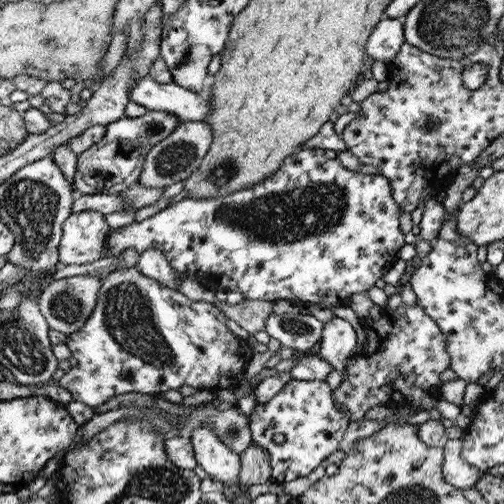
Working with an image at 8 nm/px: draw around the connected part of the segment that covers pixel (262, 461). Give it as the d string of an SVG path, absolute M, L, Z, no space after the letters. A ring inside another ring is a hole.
M252 441L239 457L241 458L241 470L238 474L240 484L262 484L272 480L272 465L268 459L268 451L264 451L264 447Z

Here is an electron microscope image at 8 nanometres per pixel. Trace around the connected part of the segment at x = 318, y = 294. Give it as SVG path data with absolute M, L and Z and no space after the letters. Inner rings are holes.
M312 148L296 150L288 158L284 159L280 169L273 175L260 180L251 188L244 188L232 194L224 196L204 198L204 199L183 199L170 205L153 216L144 218L140 222L133 221L126 226L118 227L110 231L110 235L106 237L104 252L106 256L116 256L124 250L136 250L138 254L142 254L144 250L150 250L152 246L162 252L162 256L168 260L170 266L176 269L176 272L182 274L185 278L194 278L200 282L216 282L220 281L236 292L243 294L244 298L252 300L301 300L302 302L311 302L316 304L325 303L335 305L338 302L347 302L349 297L356 292L368 291L380 280L398 260L398 252L405 244L405 234L400 229L399 212L400 206L396 204L396 200L392 195L390 182L384 176L372 176L372 174L362 174L361 172L353 172L344 167L339 161L338 152L329 149Z

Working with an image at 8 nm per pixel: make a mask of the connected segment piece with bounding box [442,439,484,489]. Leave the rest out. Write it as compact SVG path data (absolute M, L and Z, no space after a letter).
M449 439L443 446L443 476L448 484L456 488L474 488L476 481L484 474L462 458L462 449L463 442L460 439Z

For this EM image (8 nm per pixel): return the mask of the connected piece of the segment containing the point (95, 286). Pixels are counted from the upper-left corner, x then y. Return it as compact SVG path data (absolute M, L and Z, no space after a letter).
M76 275L54 280L39 295L39 309L42 311L47 326L64 335L70 335L84 327L88 317L94 310L101 289L101 279L98 276Z

